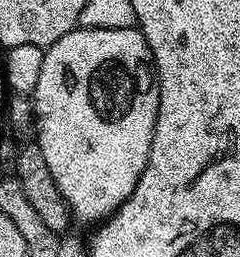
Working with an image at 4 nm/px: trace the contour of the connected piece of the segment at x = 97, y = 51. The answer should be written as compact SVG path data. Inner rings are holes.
M139 28L72 29L44 49L42 71L30 94L35 110L35 144L46 158L46 167L62 191L62 199L79 221L100 223L112 216L129 197L148 162L158 119L160 86L153 69L152 53Z

